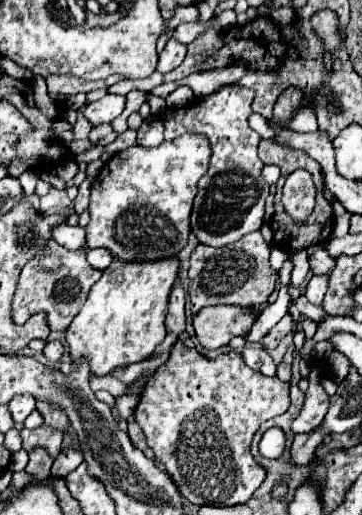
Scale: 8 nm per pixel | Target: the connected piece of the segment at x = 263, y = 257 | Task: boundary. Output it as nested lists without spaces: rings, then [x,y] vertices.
[[[250,232],[238,242],[232,242],[224,248],[210,248],[198,244],[190,256],[190,304],[196,314],[204,306],[230,304],[230,306],[260,306],[266,304],[270,294],[276,288],[276,274],[270,266],[270,250],[272,246],[264,240],[262,232]]]

